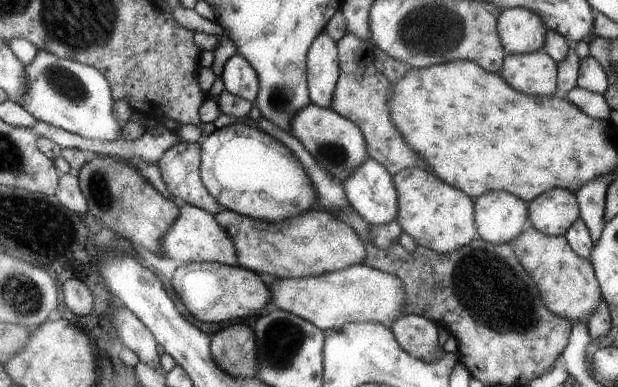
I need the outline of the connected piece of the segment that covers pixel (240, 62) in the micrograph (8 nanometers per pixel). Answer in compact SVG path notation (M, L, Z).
M234 54L226 62L220 78L224 81L225 90L228 93L251 102L258 99L259 74L242 54Z

